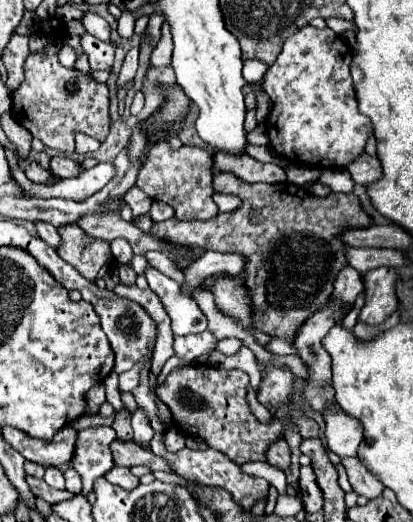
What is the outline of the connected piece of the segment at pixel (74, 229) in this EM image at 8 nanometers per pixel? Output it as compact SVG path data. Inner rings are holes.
M76 224L60 226L60 236L64 238L64 246L60 246L58 254L74 266L84 278L90 282L96 280L100 268L106 262L106 250L110 250L106 240L98 238L88 238Z

